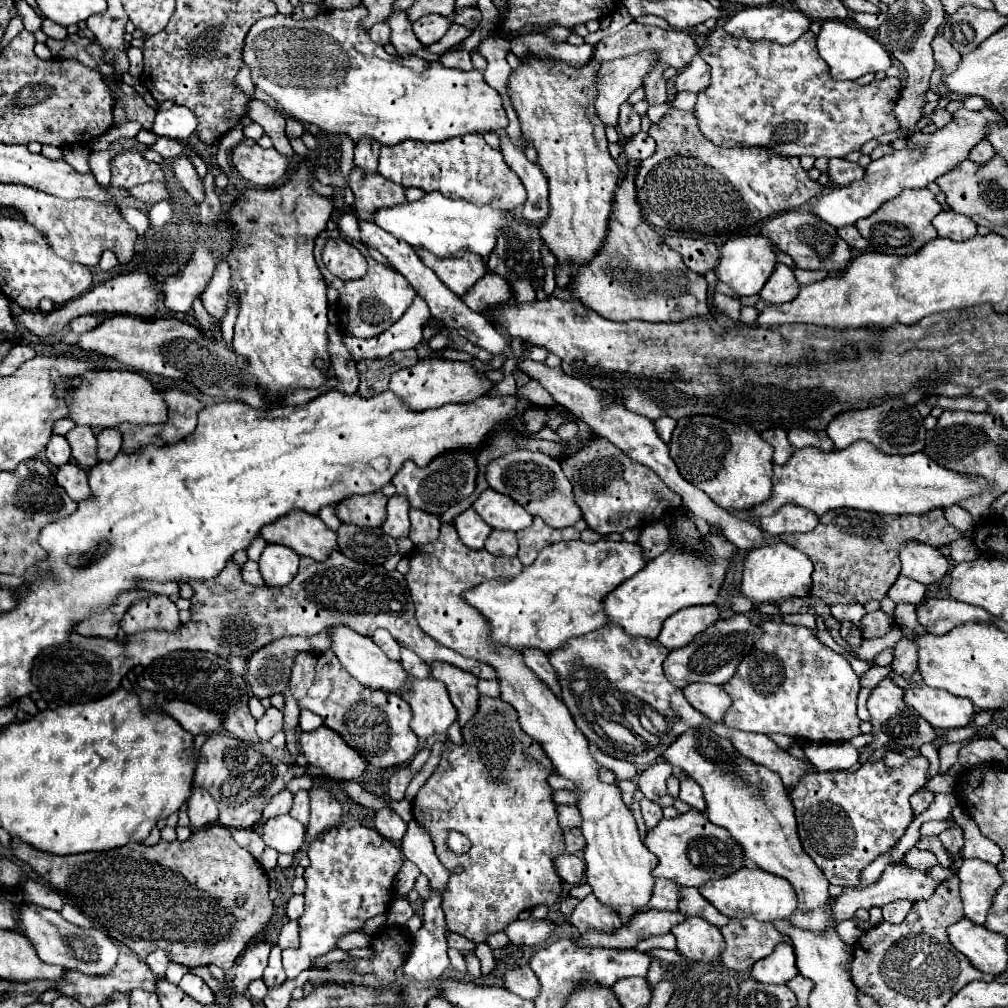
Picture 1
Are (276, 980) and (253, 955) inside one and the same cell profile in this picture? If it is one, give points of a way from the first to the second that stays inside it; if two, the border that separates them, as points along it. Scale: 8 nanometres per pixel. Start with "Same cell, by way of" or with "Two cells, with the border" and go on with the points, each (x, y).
Two cells, with the border (262, 979), (264, 970), (266, 969), (266, 966), (269, 962), (269, 955), (273, 945)

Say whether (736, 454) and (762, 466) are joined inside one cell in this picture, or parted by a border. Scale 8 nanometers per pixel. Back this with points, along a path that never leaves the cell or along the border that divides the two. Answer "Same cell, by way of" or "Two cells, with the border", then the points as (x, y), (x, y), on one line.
Same cell, by way of (741, 467)

